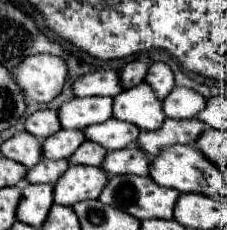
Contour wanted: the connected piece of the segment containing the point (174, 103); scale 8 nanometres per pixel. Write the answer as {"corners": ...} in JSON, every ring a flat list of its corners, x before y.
{"corners":[[173,88,171,94,163,100,163,112,167,118,195,118,195,114,203,108,203,102,205,98,191,88]]}

